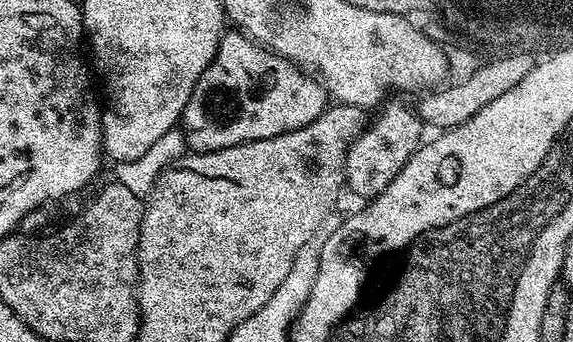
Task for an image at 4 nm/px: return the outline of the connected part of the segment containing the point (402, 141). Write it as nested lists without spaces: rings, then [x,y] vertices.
[[[388,103],[381,108],[383,111],[375,119],[373,116],[372,122],[354,139],[346,152],[345,184],[351,187],[352,195],[358,199],[362,198],[362,201],[375,199],[380,193],[384,193],[386,186],[401,173],[404,165],[418,152],[418,148],[424,142],[424,136],[422,136],[424,124],[417,114],[411,108],[409,111],[402,103]]]

